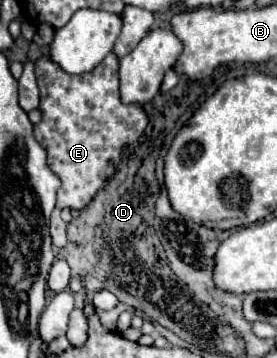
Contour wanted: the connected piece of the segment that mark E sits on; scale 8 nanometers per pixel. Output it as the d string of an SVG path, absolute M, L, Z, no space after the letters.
M108 53L94 71L84 75L64 73L54 61L44 57L36 61L36 77L42 121L34 125L34 137L46 149L48 165L62 181L56 207L80 211L104 187L108 177L114 175L122 149L138 141L148 125L148 117L142 107L122 105L118 93L118 57L114 53Z

